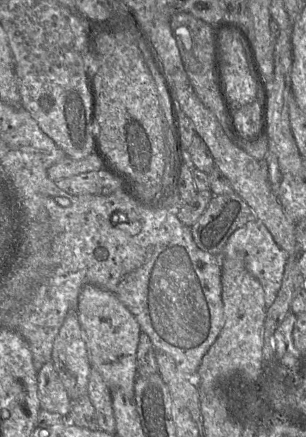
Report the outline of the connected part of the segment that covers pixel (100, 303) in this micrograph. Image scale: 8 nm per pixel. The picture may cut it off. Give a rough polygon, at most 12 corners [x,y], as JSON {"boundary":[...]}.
{"boundary":[[85,285],[78,320],[88,360],[134,399],[140,326],[107,290]]}

